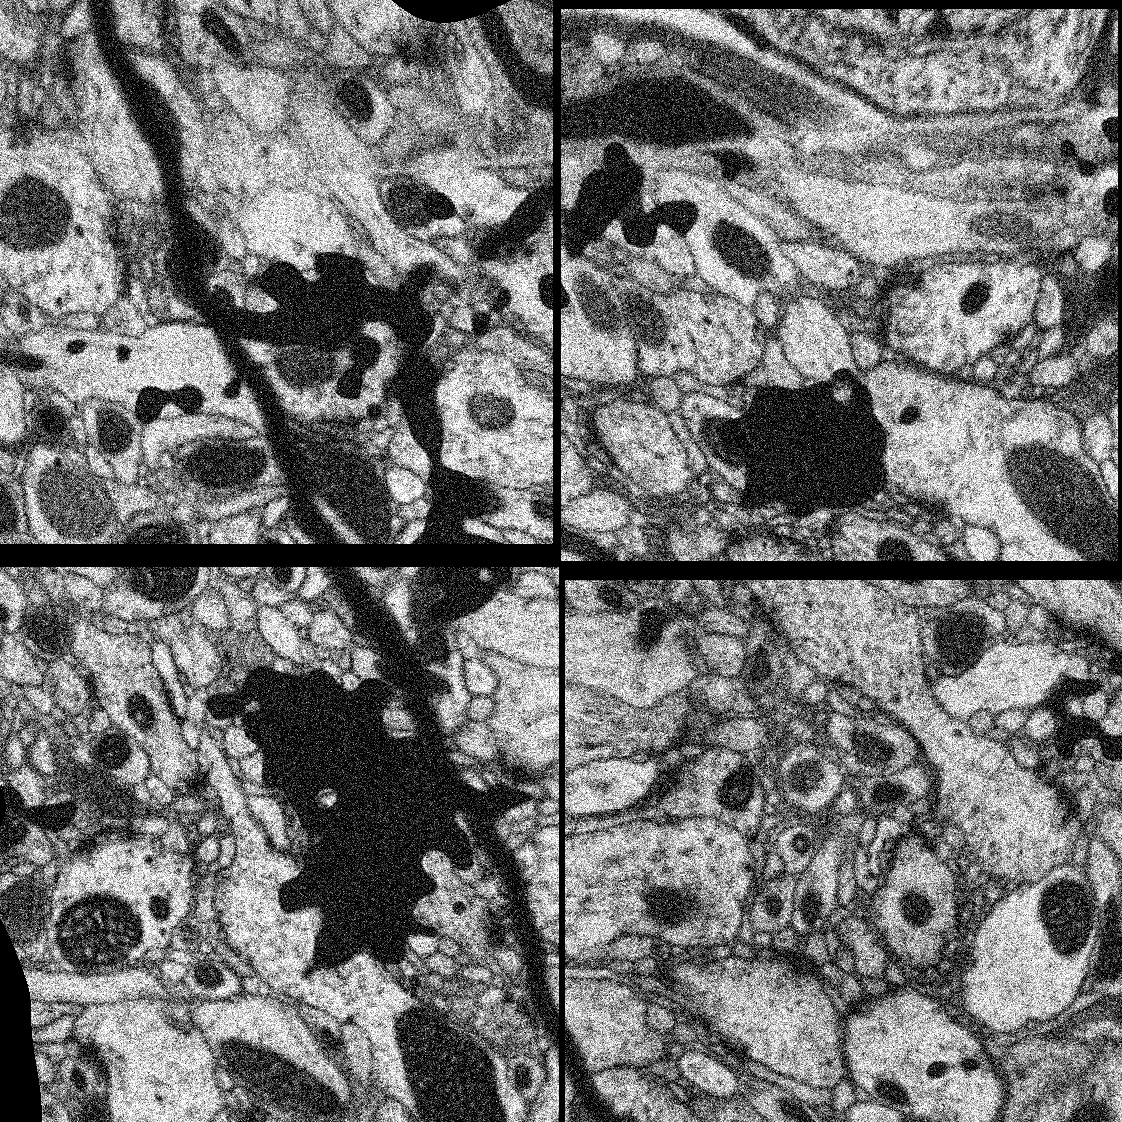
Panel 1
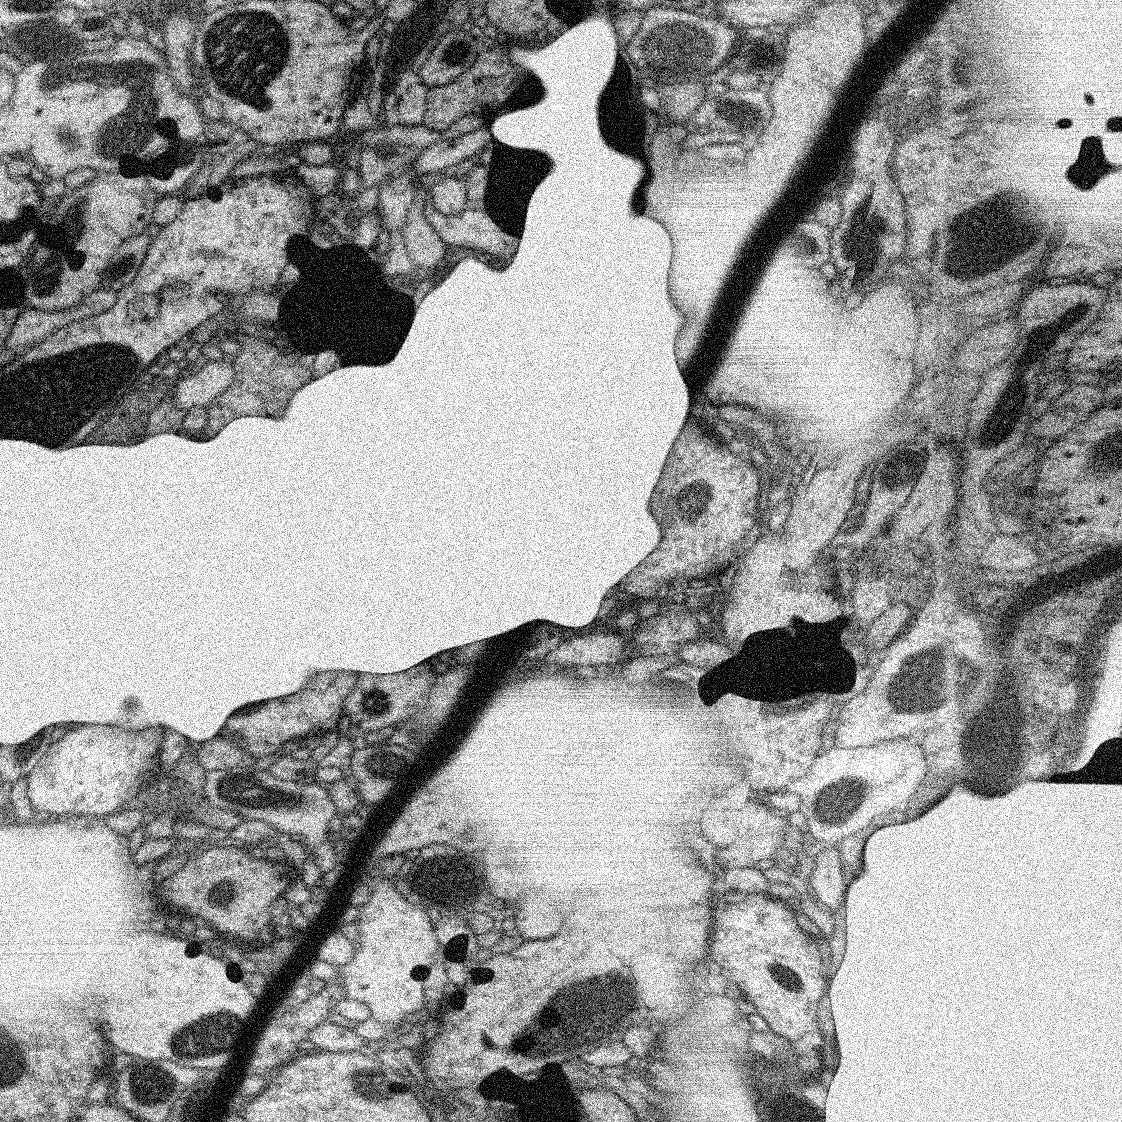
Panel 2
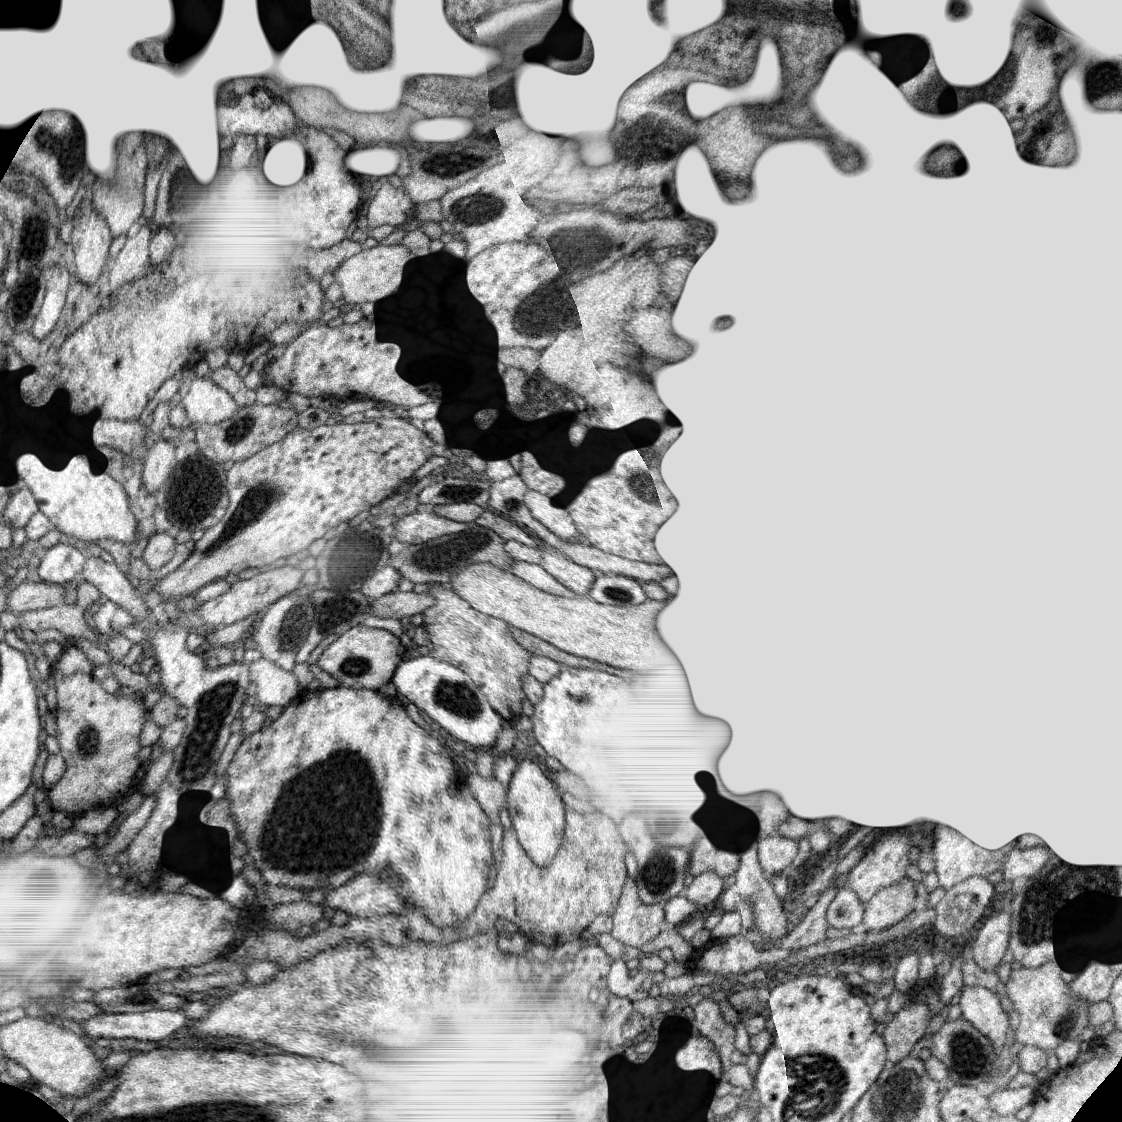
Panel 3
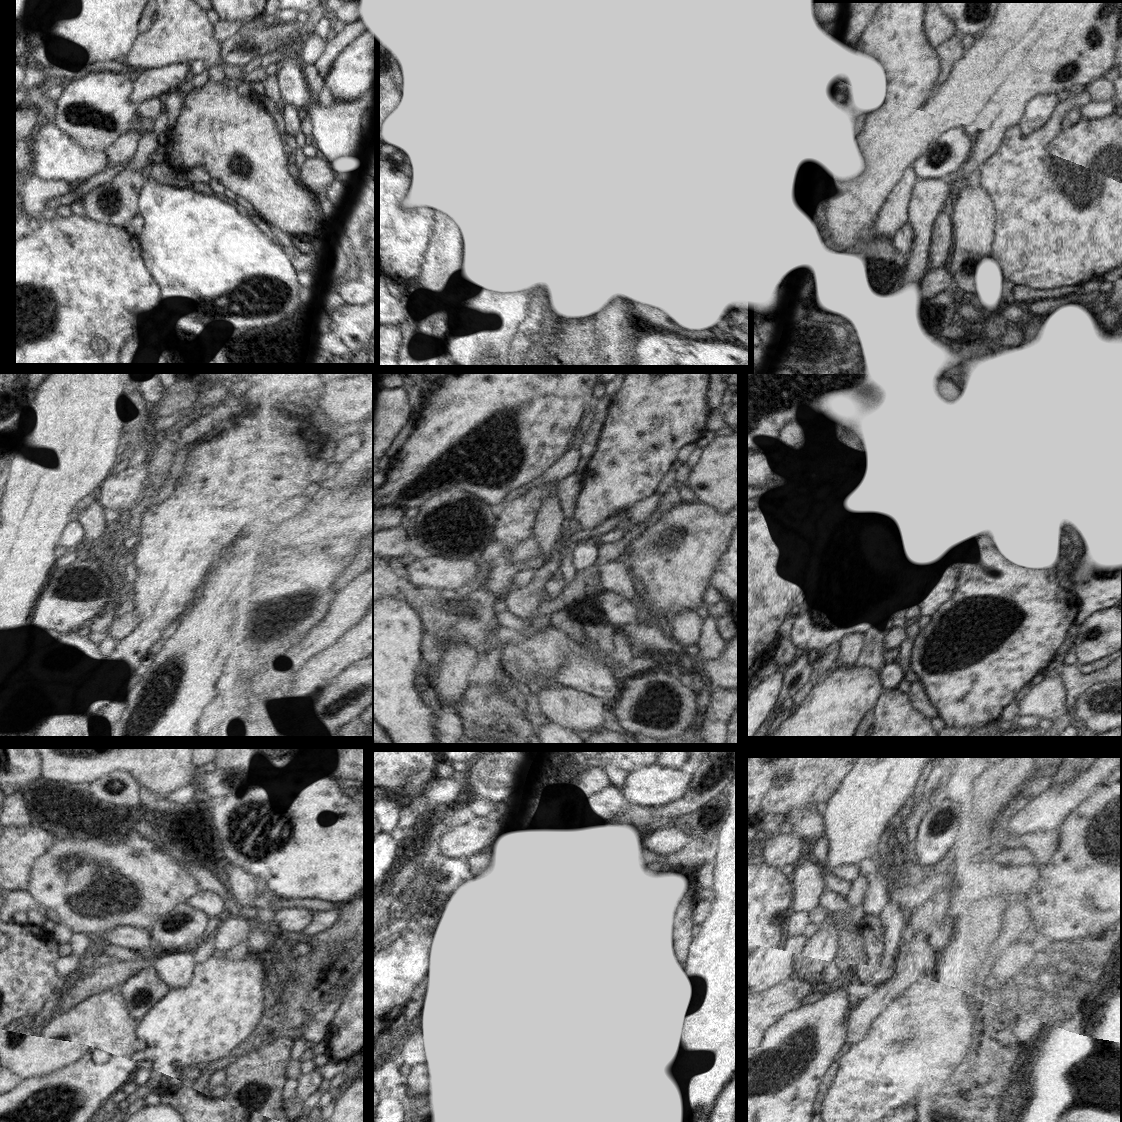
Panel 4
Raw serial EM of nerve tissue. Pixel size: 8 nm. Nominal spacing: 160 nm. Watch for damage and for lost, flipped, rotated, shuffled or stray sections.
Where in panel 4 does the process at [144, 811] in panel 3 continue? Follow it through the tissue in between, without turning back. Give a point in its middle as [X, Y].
[154, 82]

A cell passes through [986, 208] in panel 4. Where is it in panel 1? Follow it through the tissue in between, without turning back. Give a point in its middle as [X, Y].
[602, 514]

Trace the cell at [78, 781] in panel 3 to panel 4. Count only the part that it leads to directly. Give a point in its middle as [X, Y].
[243, 148]

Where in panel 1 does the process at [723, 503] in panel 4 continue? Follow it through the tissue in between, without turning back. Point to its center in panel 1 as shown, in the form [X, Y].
[815, 341]

